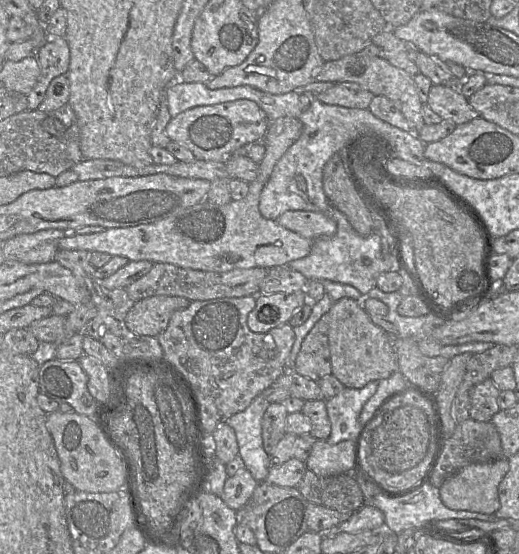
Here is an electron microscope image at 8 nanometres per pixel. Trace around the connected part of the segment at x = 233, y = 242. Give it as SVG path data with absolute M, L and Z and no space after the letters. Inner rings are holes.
M280 117L270 123L264 136L265 156L259 164L257 178L249 183L249 192L241 200L216 205L205 199L180 210L170 217L132 227L105 228L90 234L68 233L59 240L58 249L85 250L126 257L129 261L148 260L169 263L201 271L226 272L254 267L272 268L306 257L314 240L281 226L277 220L264 218L259 211L259 199L272 171L288 148L297 141L303 124L294 117Z

